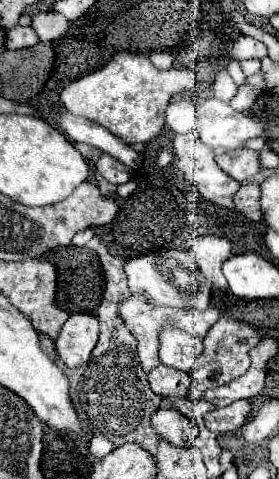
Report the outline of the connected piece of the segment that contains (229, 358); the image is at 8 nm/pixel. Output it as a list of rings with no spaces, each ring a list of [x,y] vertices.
[[[220,316],[218,322],[210,328],[210,332],[204,338],[204,352],[200,354],[200,358],[196,360],[194,370],[190,372],[192,376],[192,390],[190,390],[190,402],[198,402],[202,398],[202,392],[220,384],[226,384],[238,376],[244,374],[244,370],[248,370],[250,366],[250,358],[248,358],[248,350],[252,346],[256,346],[260,340],[256,328],[252,328],[250,324]]]

